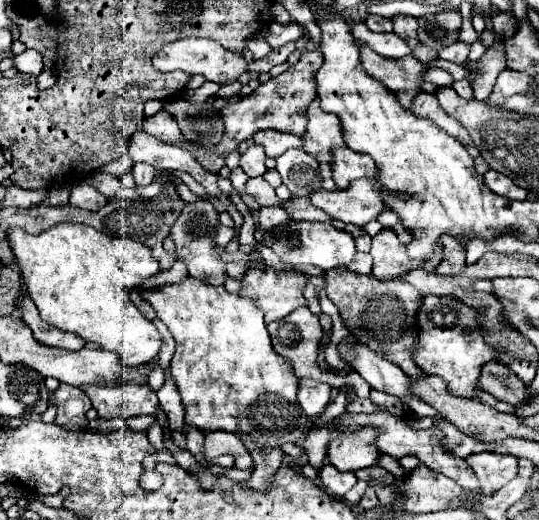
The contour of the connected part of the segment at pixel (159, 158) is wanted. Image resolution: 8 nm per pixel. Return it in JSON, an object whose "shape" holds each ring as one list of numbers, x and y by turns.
{"shape":[[138,130,134,132,128,144,128,154,134,162,148,162,156,170,188,172,208,190,208,194,218,196,216,176,212,176,212,172,204,172,204,168,200,168,200,164,196,164,196,160,192,160,192,154,184,152,184,148,158,142,156,138,148,136,144,130]]}

